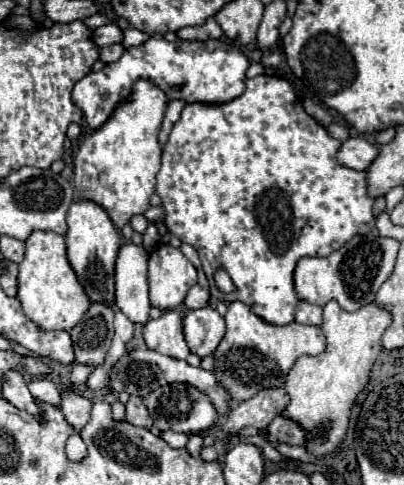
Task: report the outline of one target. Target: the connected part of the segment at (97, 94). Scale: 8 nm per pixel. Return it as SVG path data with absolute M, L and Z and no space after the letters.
M151 37L143 45L129 47L125 55L105 65L101 71L85 75L73 87L73 103L83 111L91 129L97 129L113 113L117 101L121 101L137 79L147 79L159 85L167 99L183 99L187 103L223 103L239 97L245 89L245 71L249 67L247 55L227 39L207 39L207 41L165 41L161 37Z

